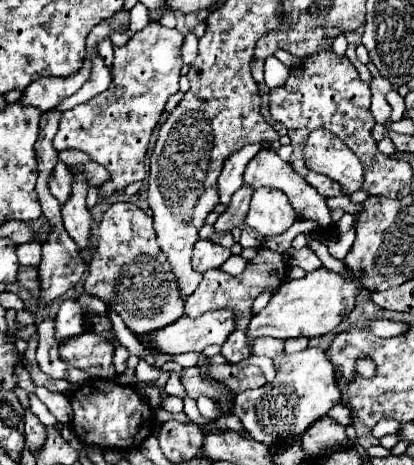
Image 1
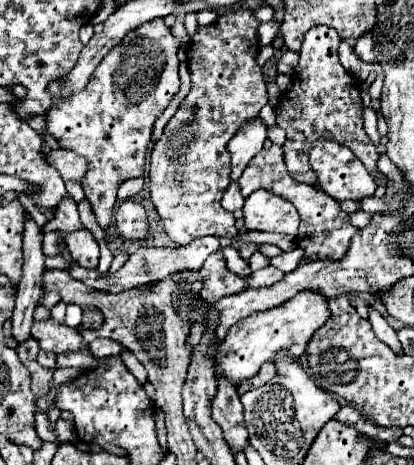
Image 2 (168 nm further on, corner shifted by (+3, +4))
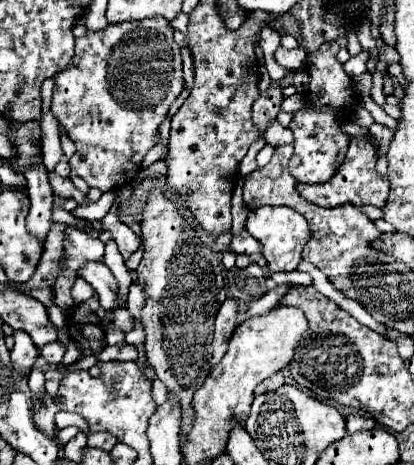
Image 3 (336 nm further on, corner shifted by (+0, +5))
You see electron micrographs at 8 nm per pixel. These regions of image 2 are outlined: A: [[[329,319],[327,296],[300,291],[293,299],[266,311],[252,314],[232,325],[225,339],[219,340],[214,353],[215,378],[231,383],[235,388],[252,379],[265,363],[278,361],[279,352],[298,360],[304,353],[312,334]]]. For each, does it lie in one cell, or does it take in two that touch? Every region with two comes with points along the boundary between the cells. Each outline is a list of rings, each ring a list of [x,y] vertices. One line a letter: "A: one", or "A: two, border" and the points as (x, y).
A: one

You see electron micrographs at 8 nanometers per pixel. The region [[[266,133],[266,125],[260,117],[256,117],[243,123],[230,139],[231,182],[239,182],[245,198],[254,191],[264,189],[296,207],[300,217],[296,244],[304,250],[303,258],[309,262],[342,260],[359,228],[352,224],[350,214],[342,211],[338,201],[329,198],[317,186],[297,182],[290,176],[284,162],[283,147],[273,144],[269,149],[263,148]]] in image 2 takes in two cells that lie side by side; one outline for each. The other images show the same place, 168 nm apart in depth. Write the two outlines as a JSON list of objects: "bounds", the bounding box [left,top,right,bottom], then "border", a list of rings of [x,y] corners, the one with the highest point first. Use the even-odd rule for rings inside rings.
[{"bounds":[228,117,267,182],"border":[[[260,117],[243,123],[228,142],[231,155],[231,182],[239,182],[242,172],[253,157],[263,149],[267,127]]]},{"bounds":[239,144,359,262],"border":[[[273,144],[257,153],[242,172],[239,185],[245,198],[254,191],[264,189],[296,207],[300,217],[296,244],[304,250],[303,258],[309,262],[342,260],[347,255],[351,240],[359,228],[352,224],[350,214],[342,211],[338,201],[329,198],[317,186],[297,182],[290,176],[284,162],[283,147]]]}]

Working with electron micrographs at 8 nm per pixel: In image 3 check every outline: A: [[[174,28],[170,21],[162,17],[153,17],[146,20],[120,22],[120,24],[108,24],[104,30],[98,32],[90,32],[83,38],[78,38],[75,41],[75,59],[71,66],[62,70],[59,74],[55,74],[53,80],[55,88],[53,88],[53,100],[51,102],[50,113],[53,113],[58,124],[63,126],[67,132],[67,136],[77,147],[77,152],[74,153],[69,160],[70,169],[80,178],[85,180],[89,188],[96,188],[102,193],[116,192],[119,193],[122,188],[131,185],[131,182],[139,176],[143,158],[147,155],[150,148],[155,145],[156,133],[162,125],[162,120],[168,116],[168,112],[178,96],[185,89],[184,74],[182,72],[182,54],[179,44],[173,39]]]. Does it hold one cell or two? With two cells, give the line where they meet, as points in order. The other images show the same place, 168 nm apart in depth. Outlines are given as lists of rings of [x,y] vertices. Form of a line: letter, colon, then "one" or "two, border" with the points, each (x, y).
A: one

